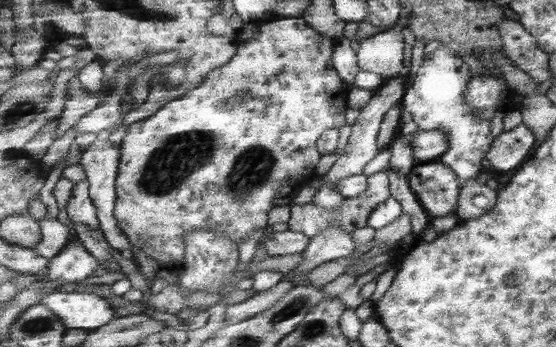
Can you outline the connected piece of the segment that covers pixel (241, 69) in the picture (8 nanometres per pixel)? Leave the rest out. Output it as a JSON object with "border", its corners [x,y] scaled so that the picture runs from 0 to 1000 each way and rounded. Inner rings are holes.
{"border":[[[547,46],[529,52],[502,52],[480,58],[478,69],[464,69],[453,86],[444,75],[428,86],[424,124],[430,130],[428,156],[401,193],[383,202],[371,236],[351,256],[342,256],[324,282],[306,291],[272,337],[243,352],[230,363],[232,378],[219,409],[219,473],[216,473],[216,507],[212,513],[212,576],[209,620],[214,651],[223,663],[246,726],[257,726],[290,761],[297,778],[308,767],[327,772],[338,732],[336,680],[356,660],[381,660],[385,671],[406,669],[421,697],[439,697],[453,674],[468,660],[486,651],[486,617],[496,599],[496,576],[511,542],[522,539],[538,550],[556,533],[576,496],[574,476],[581,450],[572,427],[572,403],[583,392],[583,380],[597,369],[619,369],[626,352],[626,256],[628,245],[617,233],[615,216],[603,193],[603,144],[608,115],[590,110],[581,92],[568,86]]]}

